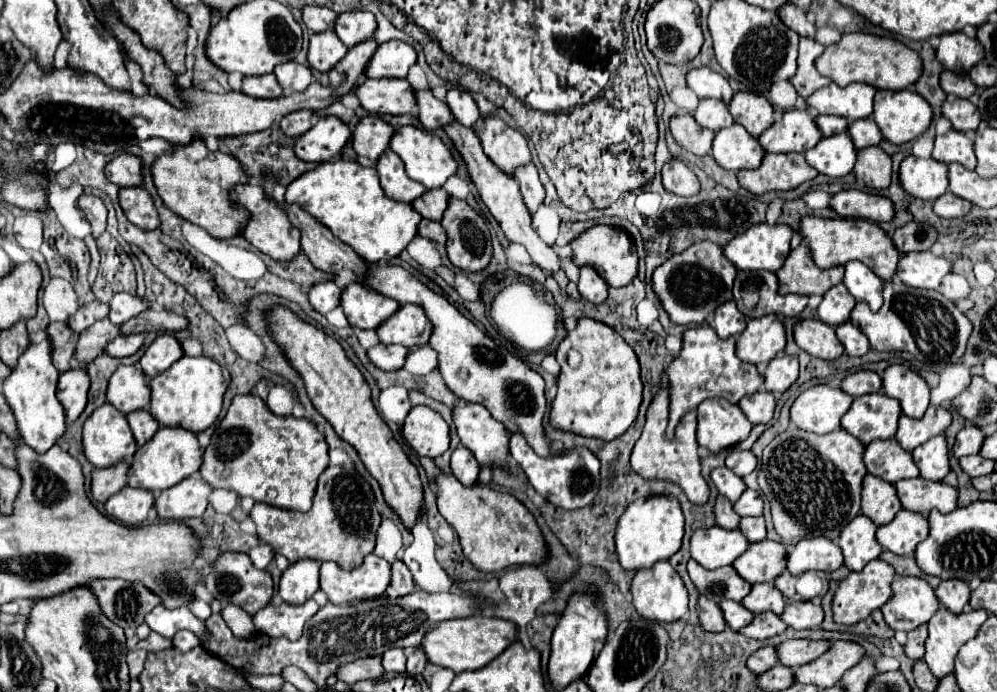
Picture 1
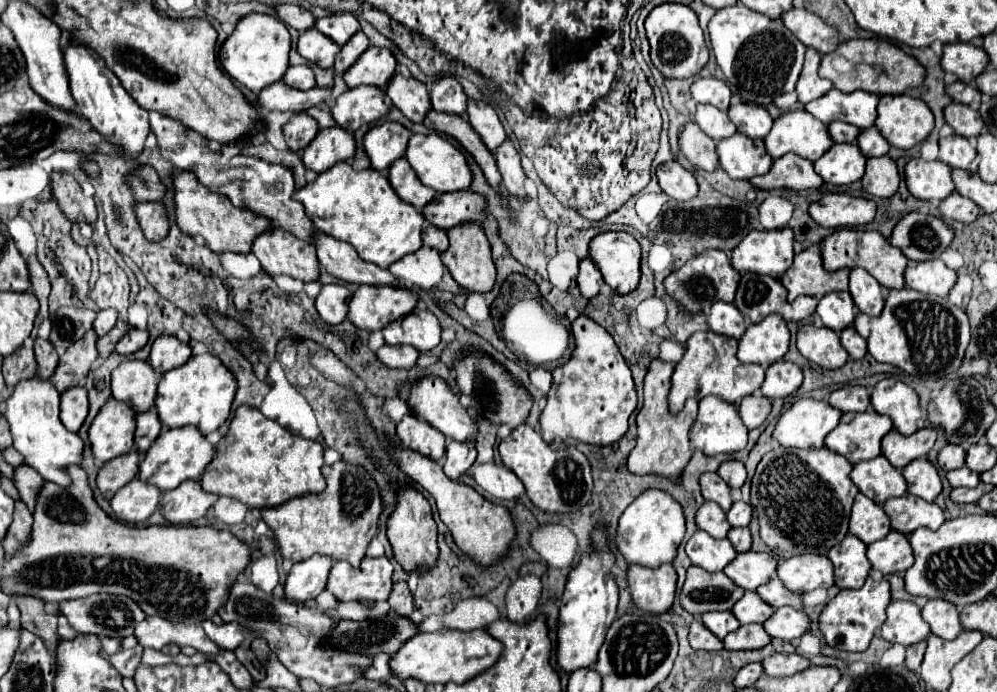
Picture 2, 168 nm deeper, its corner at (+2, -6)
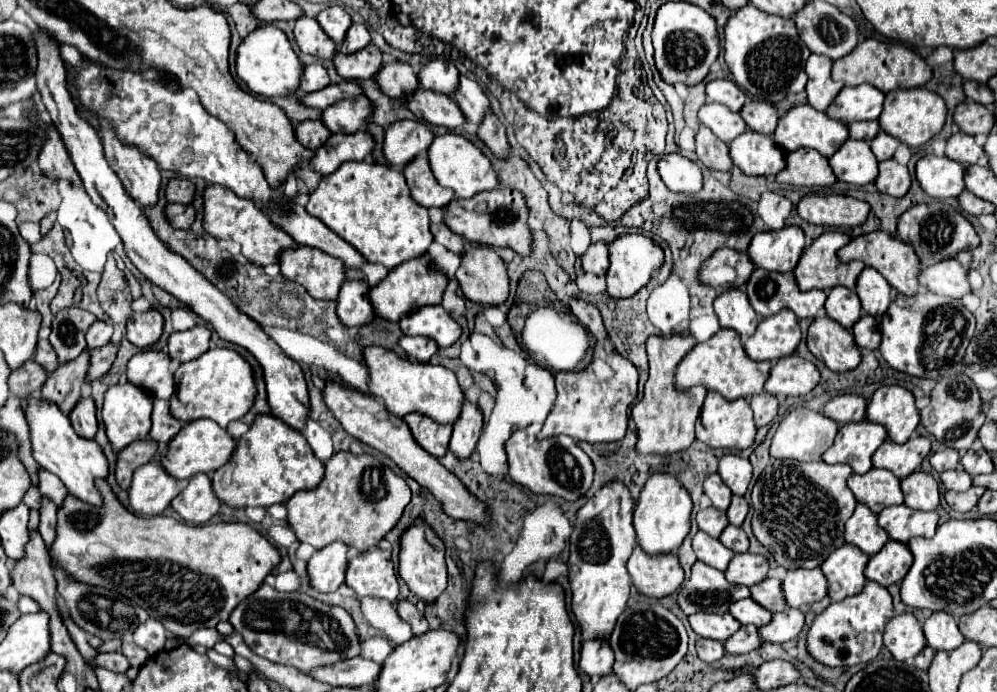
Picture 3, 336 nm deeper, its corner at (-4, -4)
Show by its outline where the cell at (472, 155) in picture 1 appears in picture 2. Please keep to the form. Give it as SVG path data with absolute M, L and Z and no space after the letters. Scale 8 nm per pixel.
M429 110L423 124L431 126L437 132L445 132L445 134L453 136L477 160L477 164L481 166L489 184L495 188L501 188L501 178L499 178L499 170L495 166L495 158L487 150L487 146L483 146L483 140L479 138L479 134L475 134L475 130L471 128L471 124L467 120L463 120L457 114L443 114L437 110Z

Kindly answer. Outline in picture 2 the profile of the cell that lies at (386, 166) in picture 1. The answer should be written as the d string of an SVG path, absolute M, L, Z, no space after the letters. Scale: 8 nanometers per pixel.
M399 158L391 170L389 170L389 182L393 186L393 190L399 194L401 200L405 200L407 204L415 206L417 210L423 210L423 206L427 202L431 202L431 198L435 198L435 190L423 186L415 174L415 170L411 168L411 164L407 162L407 158Z

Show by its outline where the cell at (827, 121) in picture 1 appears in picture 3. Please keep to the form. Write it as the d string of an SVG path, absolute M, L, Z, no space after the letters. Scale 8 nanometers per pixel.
M861 120L861 122L849 124L849 138L855 138L855 140L871 142L877 132L879 132L879 122L875 122L875 120L865 120L865 122Z

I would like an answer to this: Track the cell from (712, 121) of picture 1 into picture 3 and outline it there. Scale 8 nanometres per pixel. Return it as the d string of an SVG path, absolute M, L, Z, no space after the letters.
M705 104L701 110L699 110L699 120L715 132L715 136L729 144L733 138L737 138L739 134L745 132L745 122L741 120L739 114L731 112L727 106L723 104Z

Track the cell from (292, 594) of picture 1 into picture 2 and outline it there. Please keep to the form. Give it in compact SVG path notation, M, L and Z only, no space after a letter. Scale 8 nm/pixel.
M321 554L315 558L307 558L307 562L295 562L285 582L285 596L297 602L317 598L327 586L331 566L333 560L323 558Z

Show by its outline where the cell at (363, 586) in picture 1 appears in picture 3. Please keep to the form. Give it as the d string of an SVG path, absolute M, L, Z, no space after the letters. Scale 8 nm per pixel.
M377 548L351 558L345 584L355 592L357 598L377 596L395 602L399 596L399 582L391 562L391 552Z

